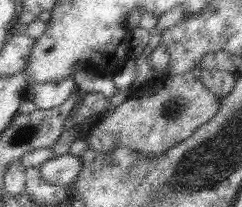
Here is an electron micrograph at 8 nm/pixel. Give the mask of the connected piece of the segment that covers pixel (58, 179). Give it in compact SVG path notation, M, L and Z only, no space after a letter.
M64 154L60 157L46 159L44 163L37 165L39 178L50 185L61 185L68 187L78 175L80 162L76 156Z

